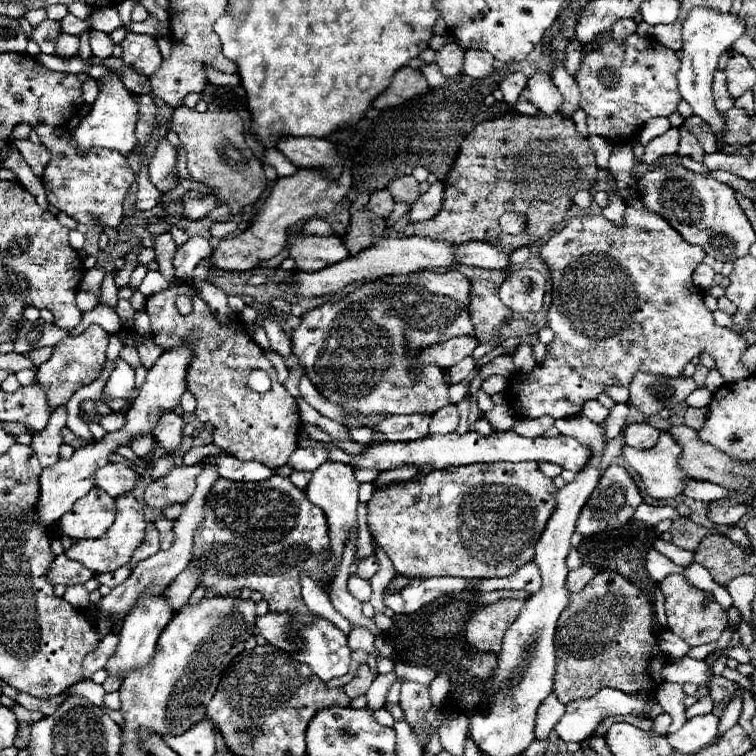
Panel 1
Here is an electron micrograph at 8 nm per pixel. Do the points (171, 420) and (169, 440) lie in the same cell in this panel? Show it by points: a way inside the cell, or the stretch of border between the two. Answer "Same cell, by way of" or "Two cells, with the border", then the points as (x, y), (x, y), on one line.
Same cell, by way of (165, 422)

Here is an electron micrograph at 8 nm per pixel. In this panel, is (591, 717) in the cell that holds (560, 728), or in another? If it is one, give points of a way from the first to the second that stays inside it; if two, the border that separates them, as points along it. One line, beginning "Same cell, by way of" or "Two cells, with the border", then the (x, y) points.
Same cell, by way of (576, 725)

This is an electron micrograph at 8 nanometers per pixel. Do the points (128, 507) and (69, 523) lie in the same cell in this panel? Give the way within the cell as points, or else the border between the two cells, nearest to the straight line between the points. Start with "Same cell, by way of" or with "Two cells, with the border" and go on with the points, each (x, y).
Two cells, with the border (75, 541), (100, 539), (111, 528), (118, 514), (115, 498)

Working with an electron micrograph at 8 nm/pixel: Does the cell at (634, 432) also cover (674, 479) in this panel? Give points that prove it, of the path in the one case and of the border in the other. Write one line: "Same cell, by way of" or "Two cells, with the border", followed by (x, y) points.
Two cells, with the border (626, 445), (640, 450), (652, 449), (659, 442), (659, 437), (661, 436), (662, 432)

